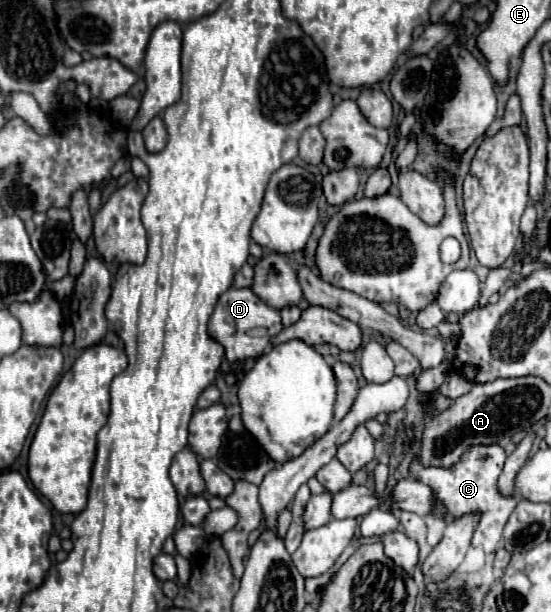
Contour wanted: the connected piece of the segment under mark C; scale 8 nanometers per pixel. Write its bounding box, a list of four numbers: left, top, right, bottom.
[409,443,517,553]

